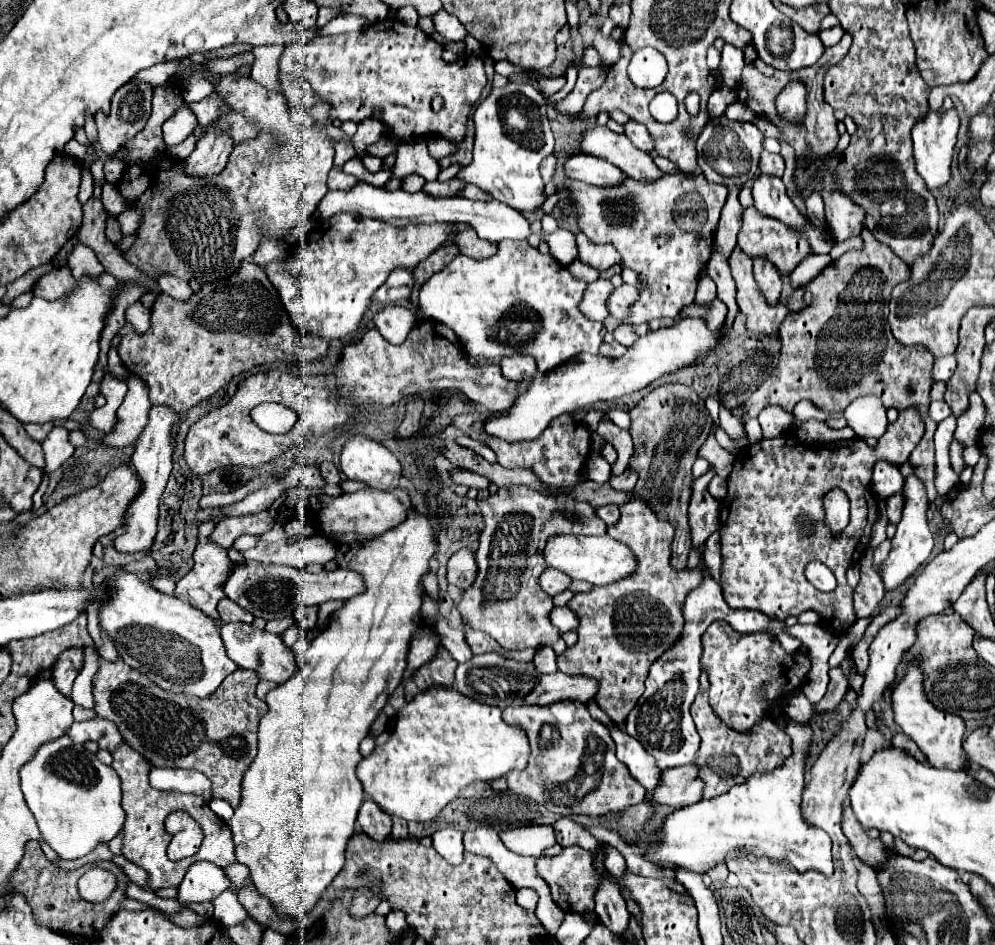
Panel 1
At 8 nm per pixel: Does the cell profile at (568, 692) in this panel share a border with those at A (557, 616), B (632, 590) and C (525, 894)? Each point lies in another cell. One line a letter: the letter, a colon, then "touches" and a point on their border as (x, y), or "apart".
A: apart
B: touches (583, 676)
C: apart

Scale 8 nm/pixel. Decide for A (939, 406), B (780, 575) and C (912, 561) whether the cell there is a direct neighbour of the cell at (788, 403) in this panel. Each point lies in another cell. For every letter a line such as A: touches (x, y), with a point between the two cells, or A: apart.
A: touches (927, 413)
B: touches (922, 423)
C: touches (924, 486)

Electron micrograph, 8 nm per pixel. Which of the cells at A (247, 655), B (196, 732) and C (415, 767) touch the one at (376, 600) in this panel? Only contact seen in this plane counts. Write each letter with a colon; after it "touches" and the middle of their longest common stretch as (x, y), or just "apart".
A: touches (291, 675)
B: touches (256, 752)
C: touches (358, 777)

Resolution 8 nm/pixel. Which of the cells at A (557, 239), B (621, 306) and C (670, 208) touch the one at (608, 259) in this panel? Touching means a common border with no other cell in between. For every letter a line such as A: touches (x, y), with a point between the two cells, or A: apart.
A: touches (575, 245)
B: apart
C: touches (603, 244)

